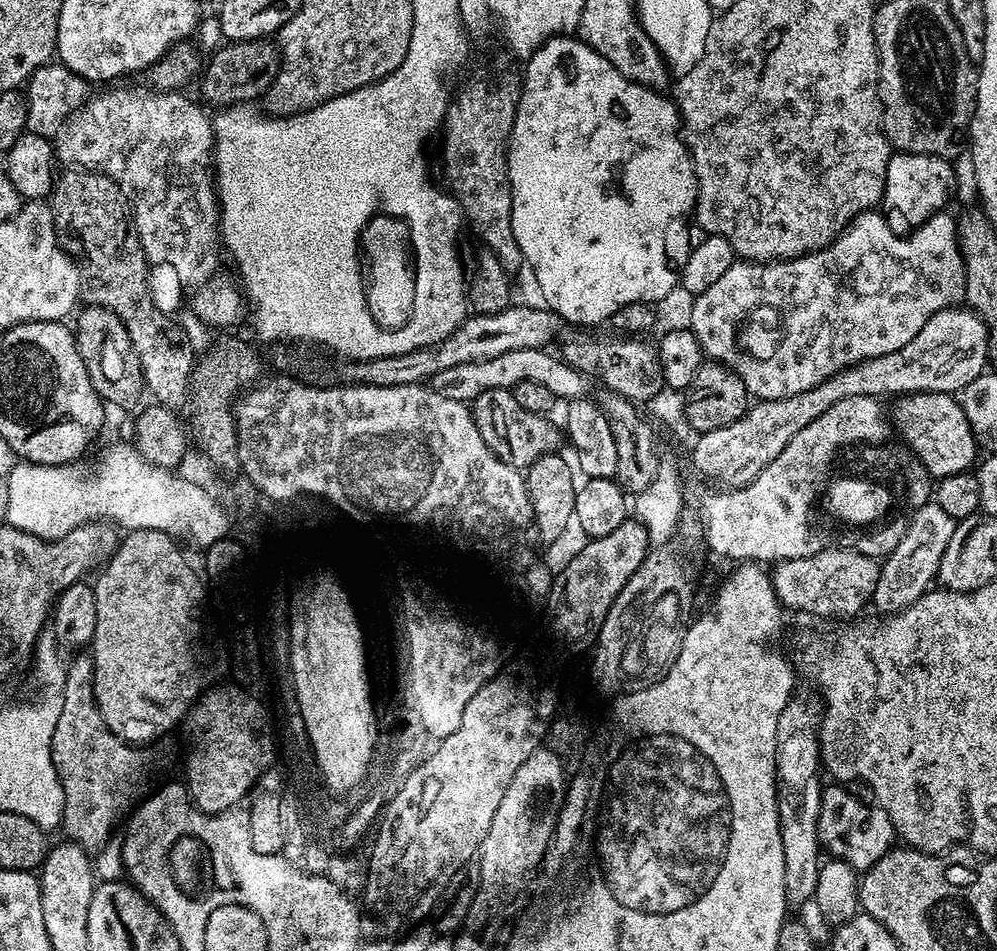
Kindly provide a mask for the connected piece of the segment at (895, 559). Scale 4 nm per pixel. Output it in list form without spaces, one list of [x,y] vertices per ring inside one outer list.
[[[934,502],[915,509],[908,520],[908,529],[902,542],[898,542],[892,553],[883,557],[876,595],[870,601],[871,607],[876,607],[880,614],[895,614],[922,599],[939,577],[942,554],[946,554],[946,542],[950,542],[957,523],[950,518],[950,514],[946,514],[946,510],[942,510],[942,506]]]

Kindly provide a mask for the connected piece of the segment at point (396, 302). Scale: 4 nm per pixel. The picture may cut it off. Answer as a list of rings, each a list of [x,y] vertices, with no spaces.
[[[377,214],[368,221],[368,225],[360,234],[362,245],[362,264],[366,269],[366,295],[368,307],[373,316],[384,322],[400,322],[407,317],[412,310],[412,298],[416,295],[416,277],[414,275],[414,261],[410,255],[412,234],[408,230],[408,224],[396,216]]]

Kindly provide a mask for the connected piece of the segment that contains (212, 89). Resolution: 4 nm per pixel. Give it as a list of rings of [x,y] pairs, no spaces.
[[[271,39],[234,40],[217,47],[204,72],[204,96],[216,106],[256,102],[267,93],[280,69],[280,50]]]

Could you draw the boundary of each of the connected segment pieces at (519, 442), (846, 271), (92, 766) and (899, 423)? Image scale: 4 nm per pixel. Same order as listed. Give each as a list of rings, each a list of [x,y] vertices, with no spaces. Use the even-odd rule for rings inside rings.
[[[511,388],[486,390],[481,396],[471,401],[470,407],[473,420],[483,425],[489,433],[492,431],[498,439],[508,443],[507,459],[517,466],[533,464],[539,456],[544,456],[547,452],[555,452],[561,447],[559,445],[560,440],[562,444],[561,429],[559,427],[556,429],[548,421],[547,415],[526,410],[526,406],[522,406],[518,398],[514,398]]]
[[[941,210],[935,216],[931,216],[925,224],[919,225],[909,236],[895,236],[888,229],[888,224],[879,216],[879,211],[863,212],[861,216],[855,216],[851,224],[833,239],[832,243],[816,252],[810,252],[802,256],[794,256],[790,260],[773,260],[771,262],[753,262],[740,260],[710,286],[710,290],[699,293],[692,301],[692,315],[690,327],[698,338],[700,348],[704,351],[709,361],[727,364],[733,372],[742,378],[749,397],[761,400],[781,400],[782,398],[794,398],[806,390],[814,390],[822,382],[826,382],[834,374],[842,369],[855,364],[866,362],[870,358],[878,358],[882,354],[894,354],[894,350],[902,350],[934,314],[938,314],[947,308],[957,307],[965,299],[966,270],[964,259],[960,253],[960,244],[956,241],[957,217],[951,216],[948,210]]]
[[[80,650],[75,653],[76,656],[72,661],[67,661],[66,667],[63,669],[64,685],[62,686],[62,714],[58,714],[58,726],[54,726],[54,736],[52,738],[52,767],[56,769],[56,776],[60,780],[62,786],[62,794],[64,795],[64,819],[62,821],[62,832],[65,832],[67,839],[73,844],[79,844],[85,850],[96,850],[101,847],[111,837],[112,827],[116,823],[123,821],[135,809],[141,800],[149,795],[150,790],[157,787],[159,778],[163,772],[168,772],[172,768],[172,752],[168,748],[152,748],[156,746],[133,746],[119,736],[114,735],[106,725],[104,719],[100,717],[100,712],[96,708],[96,702],[92,698],[92,658],[87,651]]]
[[[913,392],[895,401],[896,409],[890,416],[894,428],[900,431],[899,439],[912,449],[922,466],[934,478],[969,471],[977,463],[978,445],[966,422],[964,409],[955,395],[946,392]]]

